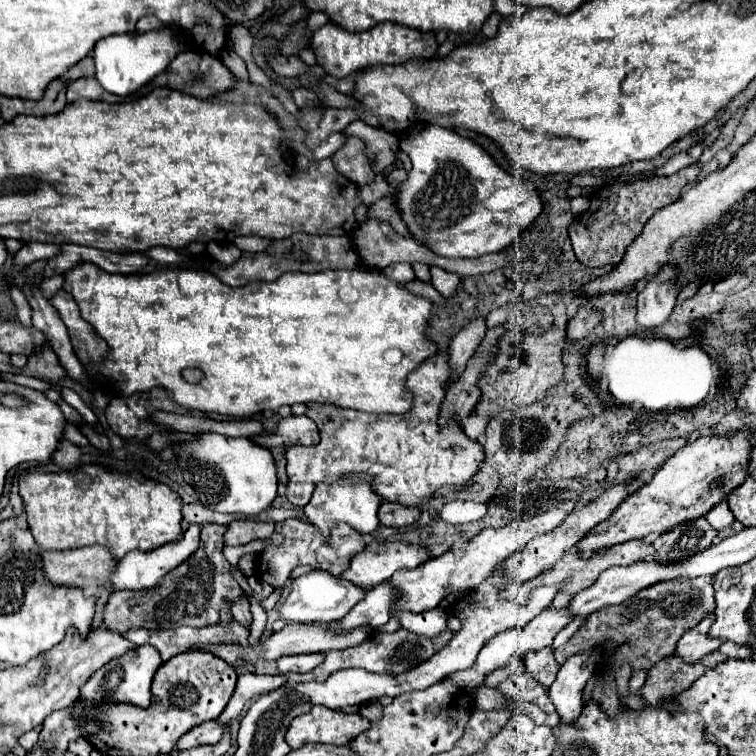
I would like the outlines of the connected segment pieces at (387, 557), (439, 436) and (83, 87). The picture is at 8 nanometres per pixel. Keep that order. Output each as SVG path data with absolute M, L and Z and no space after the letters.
M370 542L358 556L352 558L352 564L342 578L362 588L372 588L390 580L396 570L416 568L428 558L428 548L418 544Z
M438 350L436 354L426 358L414 372L408 374L406 390L414 390L414 406L406 414L372 416L372 414L364 414L364 412L324 406L324 404L310 404L306 416L316 422L318 432L320 432L320 444L310 446L310 448L288 448L286 450L286 460L288 460L286 498L294 506L302 508L308 504L312 490L318 482L336 482L344 474L356 474L356 472L370 474L374 478L374 490L380 494L382 500L398 502L402 506L420 506L426 496L432 496L432 492L444 484L448 484L448 486L466 484L470 480L470 476L474 476L474 472L482 466L484 448L476 440L468 438L456 420L450 420L448 426L444 426L444 428L438 426L440 404L446 396L450 380L452 380L452 370L448 364L448 352Z
M84 76L84 78L78 78L74 80L68 90L66 90L66 98L68 102L74 102L78 98L88 98L88 100L104 100L104 102L124 102L126 98L120 98L120 96L114 96L110 92L106 92L98 80L94 76Z

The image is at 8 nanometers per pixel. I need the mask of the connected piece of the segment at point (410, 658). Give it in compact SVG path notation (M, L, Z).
M404 628L388 634L388 632L372 632L362 644L354 646L354 648L346 648L346 650L334 650L334 652L326 652L326 660L312 672L312 678L318 680L318 676L322 674L332 674L338 672L342 668L364 668L368 672L378 672L378 674L402 674L410 668L414 668L416 664L426 662L430 656L434 656L436 652L440 652L452 638L454 634L450 630L440 632L436 638L426 638L426 636L418 636L412 632L406 632Z

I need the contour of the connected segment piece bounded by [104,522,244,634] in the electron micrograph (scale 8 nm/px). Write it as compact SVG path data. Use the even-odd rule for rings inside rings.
M204 524L202 540L198 550L184 560L178 568L168 572L156 588L148 590L118 590L110 596L104 610L104 624L110 630L128 632L132 628L172 628L172 626L194 626L202 628L206 624L232 622L230 604L238 598L242 588L230 574L230 564L222 554L224 548L224 532L226 526L220 524Z

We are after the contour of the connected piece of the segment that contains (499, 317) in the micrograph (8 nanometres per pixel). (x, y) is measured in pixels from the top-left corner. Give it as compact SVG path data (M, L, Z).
M506 304L506 306L502 306L502 308L494 308L494 310L488 314L488 318L486 318L486 326L492 328L492 326L500 324L500 322L506 318L506 310L508 310L508 306L510 306L510 304Z

